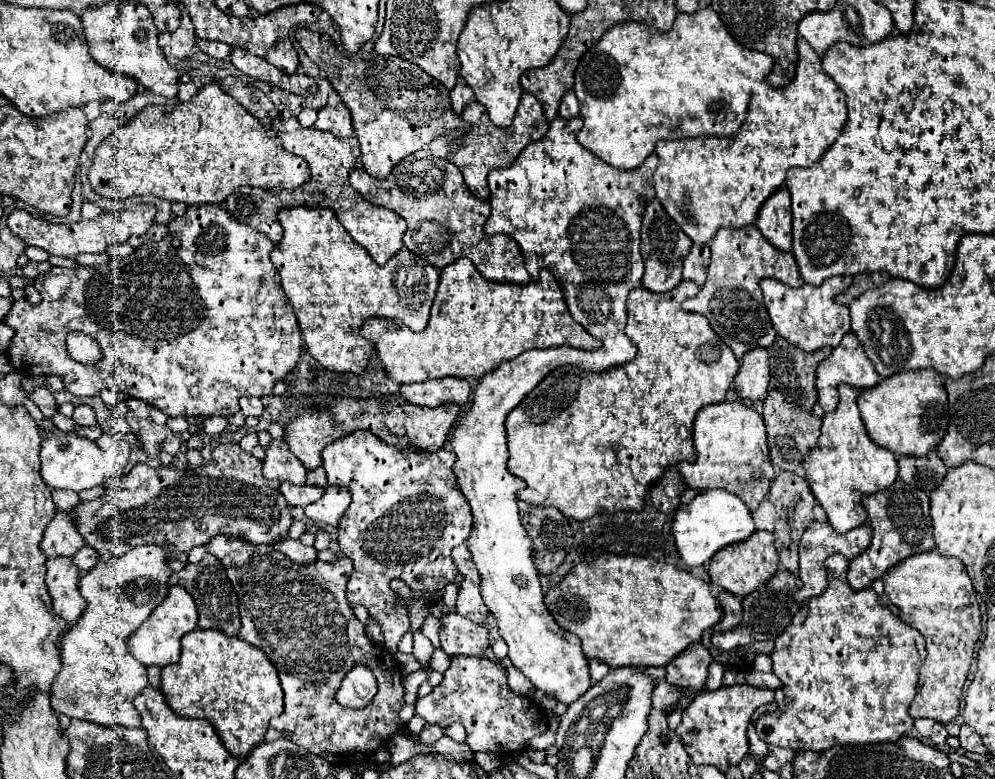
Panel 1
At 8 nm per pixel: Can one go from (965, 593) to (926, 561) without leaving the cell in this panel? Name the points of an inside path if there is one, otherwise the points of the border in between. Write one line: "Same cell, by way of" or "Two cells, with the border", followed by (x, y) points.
Same cell, by way of (955, 601), (951, 595)

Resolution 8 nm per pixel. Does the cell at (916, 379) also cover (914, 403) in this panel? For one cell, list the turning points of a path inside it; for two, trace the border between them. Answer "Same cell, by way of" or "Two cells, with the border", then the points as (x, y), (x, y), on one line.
Same cell, by way of (912, 398)

